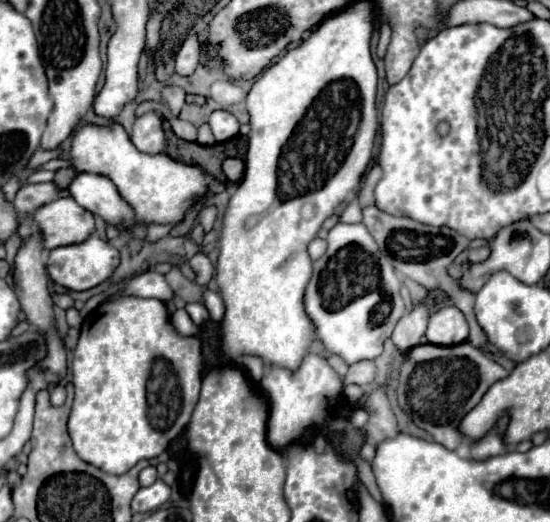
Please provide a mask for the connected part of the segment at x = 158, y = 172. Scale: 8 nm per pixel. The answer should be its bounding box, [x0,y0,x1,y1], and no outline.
[71,125,207,223]

